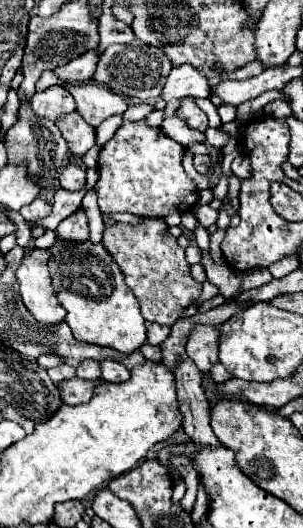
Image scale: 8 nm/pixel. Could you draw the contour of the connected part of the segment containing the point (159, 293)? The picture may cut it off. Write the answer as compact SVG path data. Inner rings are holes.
M144 218L140 224L114 222L104 230L102 244L120 266L126 284L134 290L140 302L142 316L150 322L172 326L186 306L202 292L202 284L190 276L184 248L178 246L162 218Z

